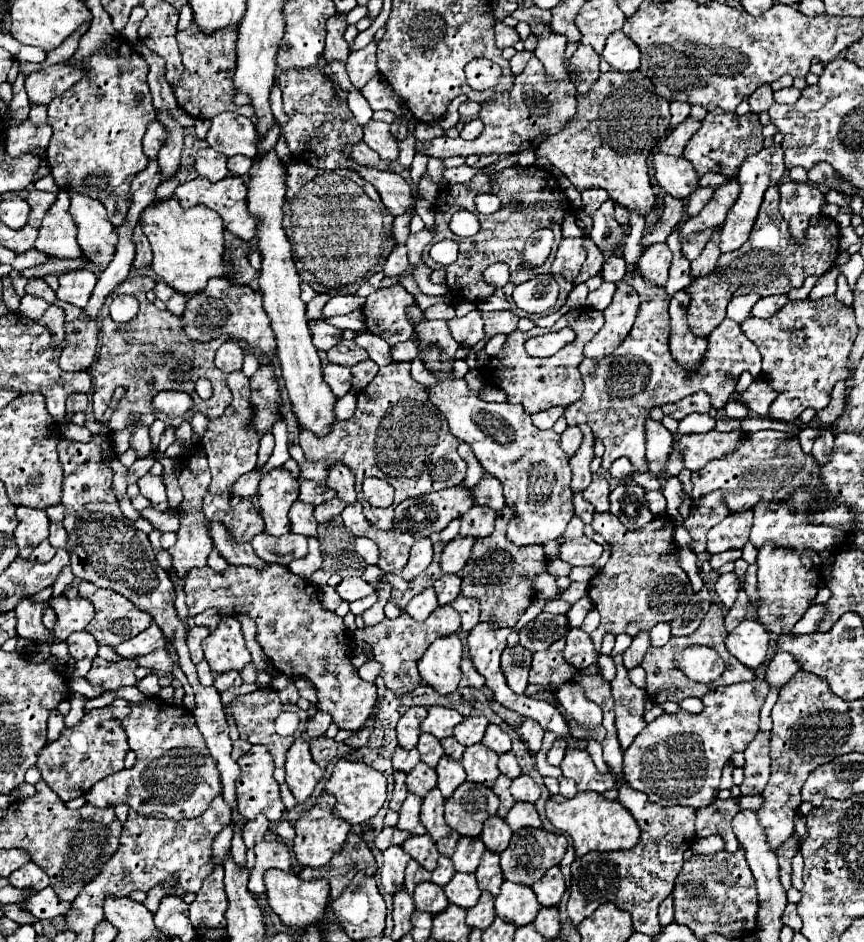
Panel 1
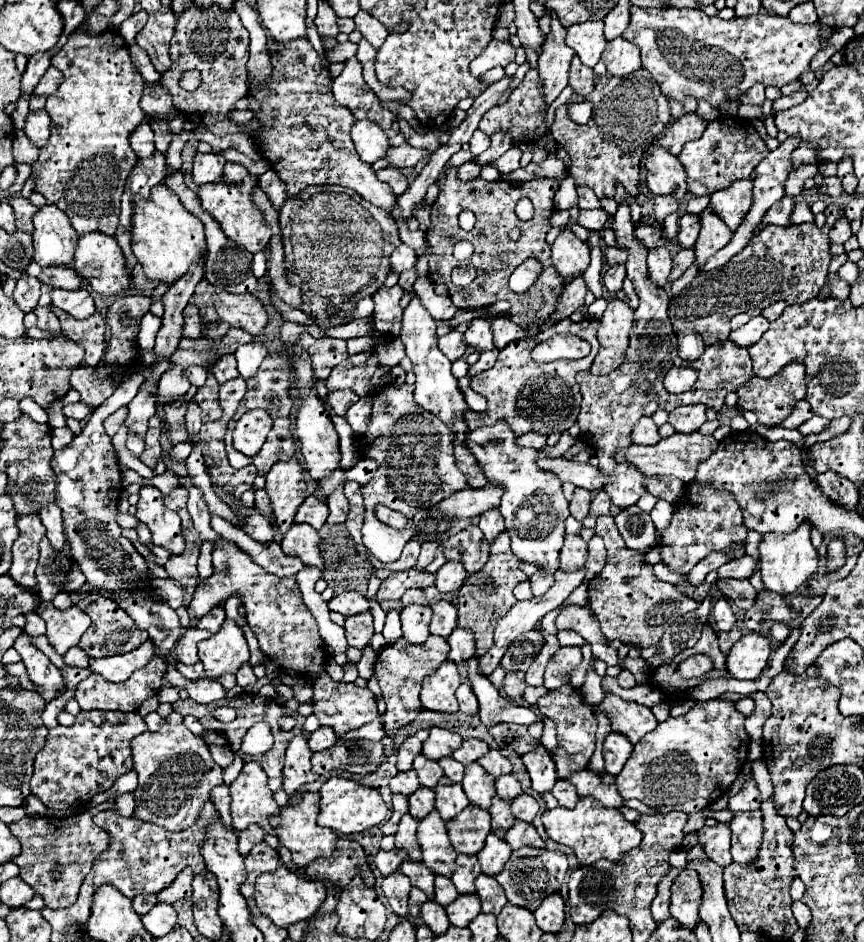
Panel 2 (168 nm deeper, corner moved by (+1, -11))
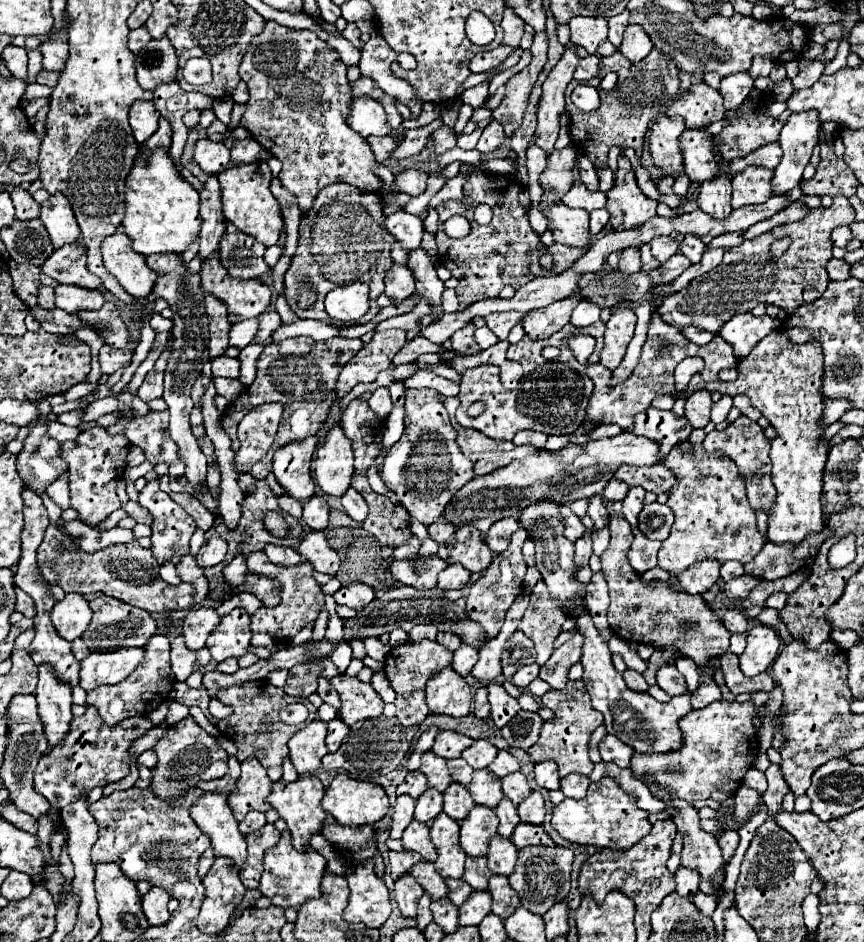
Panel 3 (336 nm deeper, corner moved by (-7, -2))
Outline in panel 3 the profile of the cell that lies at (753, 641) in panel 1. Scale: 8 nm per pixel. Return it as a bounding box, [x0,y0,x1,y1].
[740,625,780,677]

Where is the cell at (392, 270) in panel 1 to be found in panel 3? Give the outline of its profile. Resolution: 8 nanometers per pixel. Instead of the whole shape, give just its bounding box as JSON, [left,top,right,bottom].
[384,211,424,251]

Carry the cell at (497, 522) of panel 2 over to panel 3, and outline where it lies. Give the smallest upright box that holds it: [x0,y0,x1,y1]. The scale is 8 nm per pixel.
[486,517,520,553]

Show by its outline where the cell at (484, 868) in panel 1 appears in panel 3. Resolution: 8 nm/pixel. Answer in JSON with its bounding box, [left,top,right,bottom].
[488,875,520,919]

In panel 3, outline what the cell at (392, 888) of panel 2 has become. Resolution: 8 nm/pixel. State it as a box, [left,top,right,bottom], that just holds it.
[394,873,424,917]

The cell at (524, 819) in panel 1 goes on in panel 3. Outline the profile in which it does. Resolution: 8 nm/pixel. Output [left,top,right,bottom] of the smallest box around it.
[510,823,554,849]

